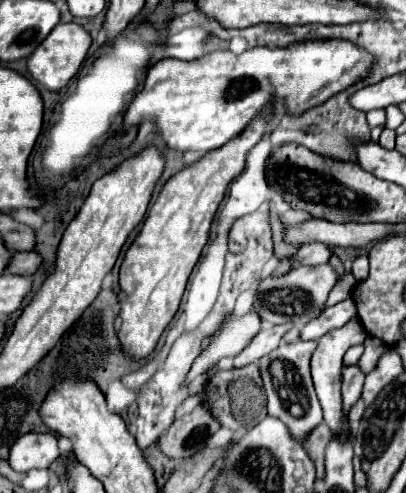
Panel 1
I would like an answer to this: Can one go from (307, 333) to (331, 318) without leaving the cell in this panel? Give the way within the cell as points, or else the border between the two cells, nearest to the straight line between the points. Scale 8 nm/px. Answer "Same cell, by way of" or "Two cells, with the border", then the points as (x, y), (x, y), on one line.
Same cell, by way of (321, 330)

